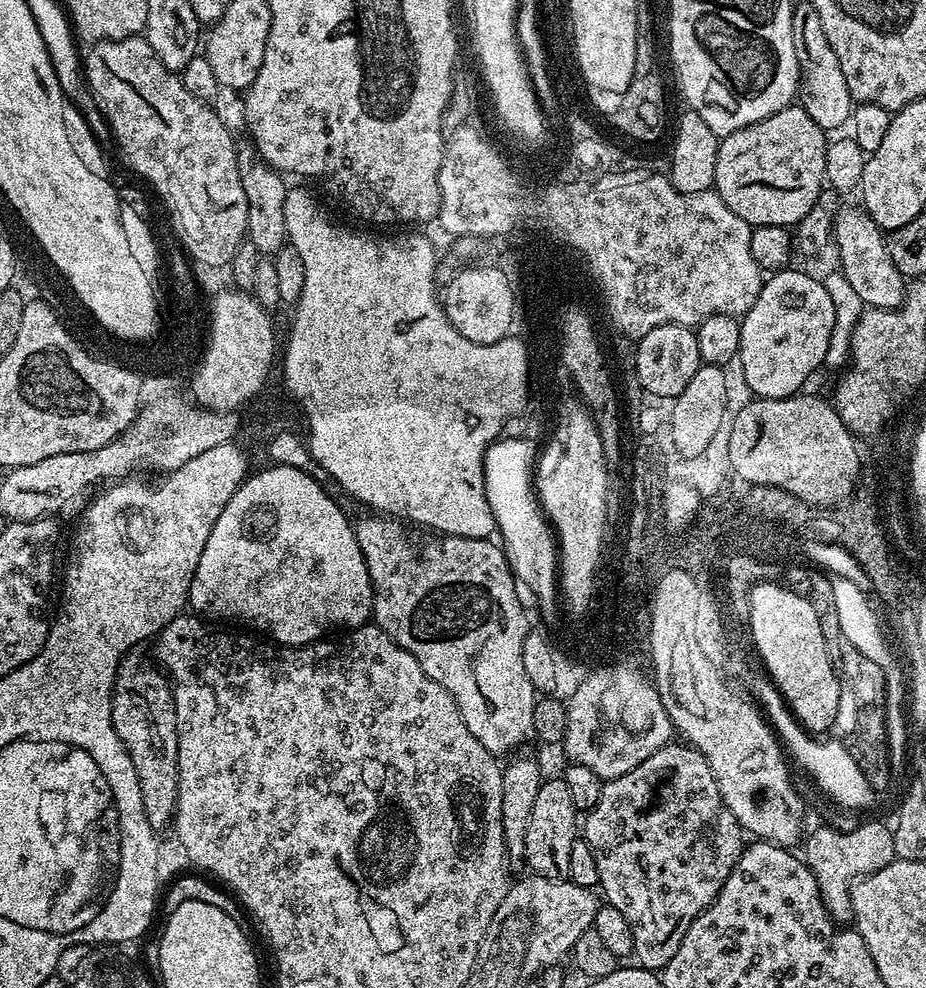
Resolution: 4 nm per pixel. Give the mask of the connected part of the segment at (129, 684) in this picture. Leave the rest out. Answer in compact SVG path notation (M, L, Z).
M136 650L129 652L120 661L116 671L112 725L134 762L134 770L140 776L140 793L146 822L150 822L153 832L160 834L167 824L169 827L173 823L179 800L176 699L172 697L171 679L151 659L148 661L138 653Z

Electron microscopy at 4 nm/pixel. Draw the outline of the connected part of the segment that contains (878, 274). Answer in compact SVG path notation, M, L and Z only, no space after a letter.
M843 207L834 218L832 242L839 250L840 271L865 307L897 308L904 300L905 279L890 261L883 231L864 209L856 208Z

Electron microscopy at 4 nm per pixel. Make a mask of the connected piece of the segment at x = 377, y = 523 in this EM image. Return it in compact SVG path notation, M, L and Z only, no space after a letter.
M387 514L368 515L372 516L364 516L360 521L357 519L354 527L358 546L362 550L362 558L366 562L366 570L370 574L372 583L372 616L376 627L387 633L391 640L398 642L398 646L402 646L410 654L414 654L414 658L418 658L418 666L422 666L422 670L426 670L426 674L430 678L434 678L434 682L438 682L438 686L442 686L452 695L462 714L462 722L466 722L466 730L470 730L470 734L474 734L474 738L478 738L478 742L482 742L482 746L486 746L488 752L497 758L504 758L520 750L515 750L515 748L522 747L533 735L532 723L538 693L530 682L530 678L526 678L526 666L522 666L522 642L526 642L530 625L528 625L528 616L524 613L524 604L520 601L519 594L516 593L518 581L512 574L512 567L508 565L508 558L504 554L503 547L491 539L479 540L478 538L437 534Z

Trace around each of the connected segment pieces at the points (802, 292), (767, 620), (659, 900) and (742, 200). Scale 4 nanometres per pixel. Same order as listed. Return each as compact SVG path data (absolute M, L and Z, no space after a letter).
M776 270L765 279L762 290L758 294L758 298L754 302L754 306L750 306L750 310L744 313L740 320L740 329L742 330L742 338L740 339L740 354L742 358L743 373L746 374L746 383L749 387L751 395L761 400L777 400L778 398L786 398L787 396L797 395L801 391L800 388L812 376L812 371L816 367L821 367L826 358L826 350L830 346L830 334L834 330L834 302L830 302L830 294L826 294L826 286L823 280L815 280L808 277L802 270Z
M779 582L755 583L749 592L749 614L752 623L750 640L756 643L760 656L764 659L763 667L792 713L809 733L824 734L824 731L836 720L840 712L840 688L842 680L834 667L834 661L828 654L828 642L822 634L818 622L816 606L806 595Z
M671 742L665 745L664 748L651 754L640 765L635 766L630 773L622 774L621 777L614 777L613 780L605 780L602 786L602 798L598 802L598 806L594 806L591 812L587 813L585 820L588 821L585 824L583 821L582 824L583 839L587 840L594 850L594 858L598 862L599 891L602 896L602 891L604 891L603 899L612 904L614 910L622 910L622 915L626 917L626 922L630 922L630 930L634 934L635 963L639 967L649 970L663 970L666 962L670 962L670 958L674 958L674 954L678 950L686 930L690 930L694 918L702 915L716 901L722 886L726 882L726 878L730 878L730 870L734 870L740 853L746 847L745 833L742 831L740 823L734 818L734 814L730 814L726 802L722 802L722 794L718 790L718 782L710 770L706 758L687 743L679 743Z
M789 106L778 110L774 114L770 114L770 118L762 118L762 122L754 122L750 126L746 126L737 132L731 132L729 136L723 137L722 146L718 150L718 158L714 166L714 191L716 195L722 198L722 202L726 202L726 206L730 206L730 210L734 210L734 214L738 214L738 218L742 218L746 223L753 226L796 226L800 220L806 218L806 214L810 213L810 208L816 203L816 199L823 189L826 187L825 170L826 170L826 154L830 140L825 129L818 126L818 122L814 122L814 118L810 118L810 114L806 114L806 110L799 106Z

